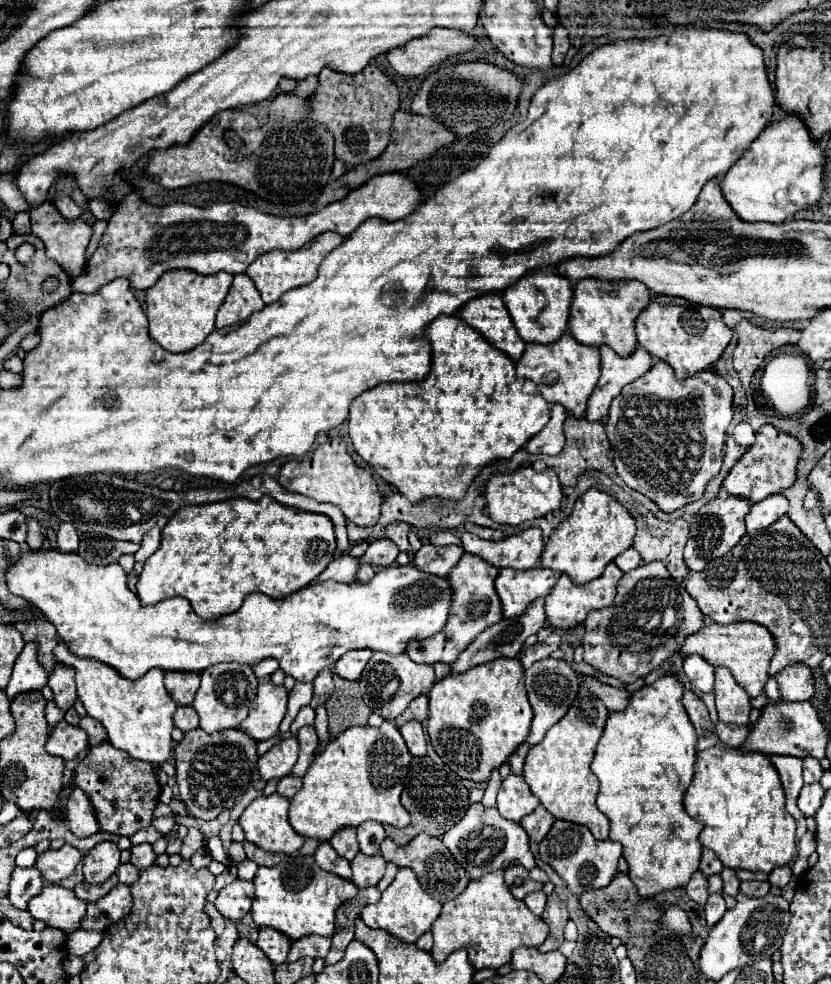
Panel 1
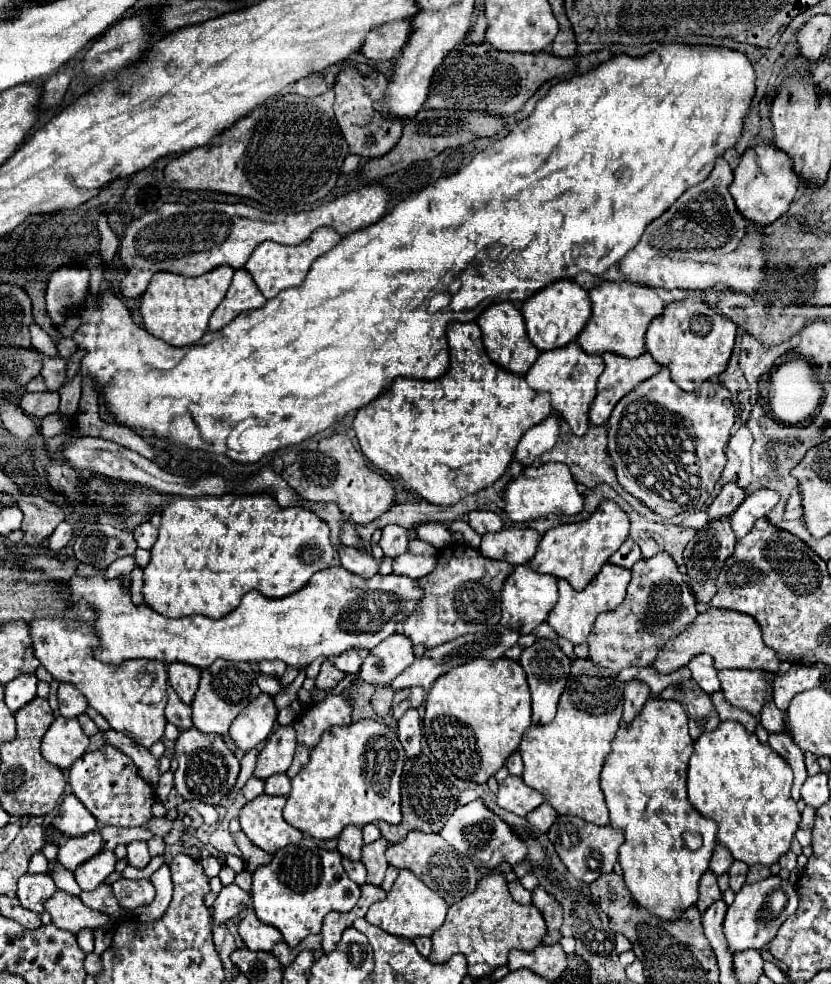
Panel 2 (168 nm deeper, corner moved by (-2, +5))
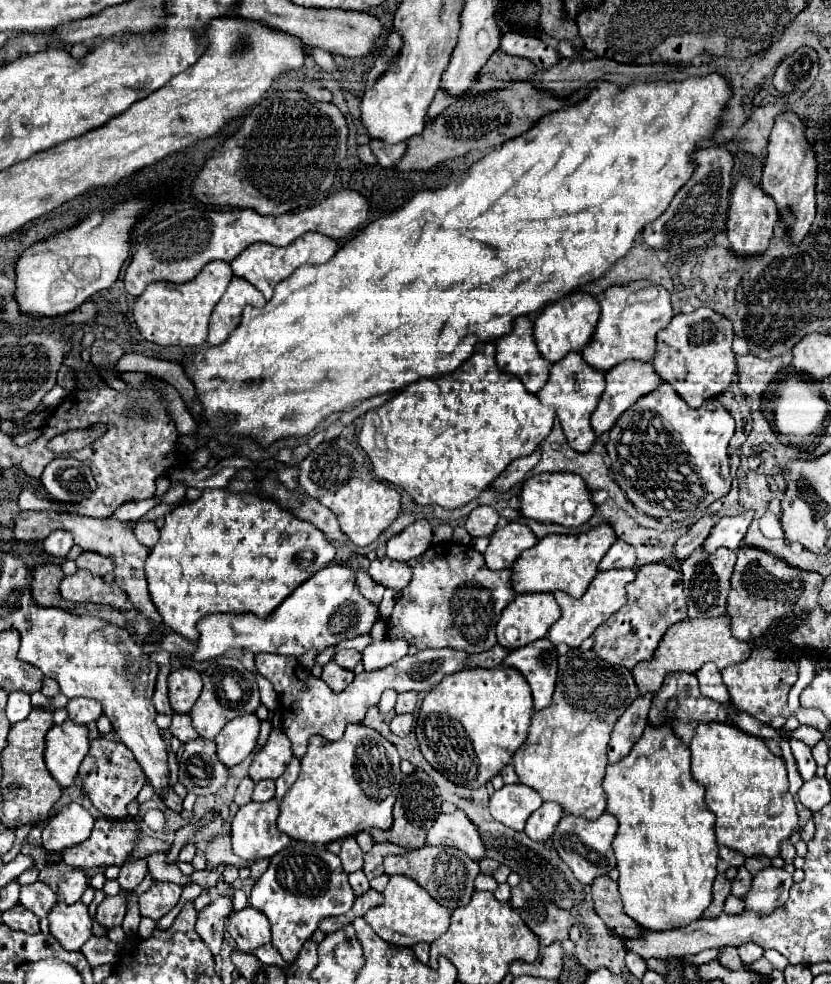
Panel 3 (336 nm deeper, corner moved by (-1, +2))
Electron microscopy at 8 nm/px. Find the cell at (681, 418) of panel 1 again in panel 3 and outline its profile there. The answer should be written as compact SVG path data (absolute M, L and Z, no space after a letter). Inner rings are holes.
M661 382L653 394L639 398L621 418L615 422L613 430L609 430L607 454L611 460L611 470L615 482L627 494L627 498L637 506L637 510L645 512L653 518L671 518L675 522L685 518L699 516L711 502L719 500L731 488L729 478L729 454L727 446L735 432L735 420L729 410L717 398L709 398L705 406L693 410L687 402L669 386Z

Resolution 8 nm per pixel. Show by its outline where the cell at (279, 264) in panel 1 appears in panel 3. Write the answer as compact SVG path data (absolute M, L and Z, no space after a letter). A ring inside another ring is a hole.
M307 232L285 248L275 248L271 244L253 244L231 262L231 268L237 276L249 280L267 300L271 300L275 284L289 278L303 264L323 264L323 262L331 260L337 250L339 250L339 244L333 238L317 234L317 232Z

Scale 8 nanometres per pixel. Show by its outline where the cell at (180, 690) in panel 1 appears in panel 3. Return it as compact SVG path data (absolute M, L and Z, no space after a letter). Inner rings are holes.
M175 668L169 674L169 700L177 714L187 714L201 694L201 674L195 668Z

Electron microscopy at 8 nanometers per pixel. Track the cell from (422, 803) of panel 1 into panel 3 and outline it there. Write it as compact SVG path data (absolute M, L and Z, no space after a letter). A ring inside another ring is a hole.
M415 770L411 774L407 774L403 778L397 802L393 806L393 816L395 822L389 830L379 830L379 828L371 828L371 836L375 842L393 842L397 846L405 846L407 850L415 850L425 846L425 838L427 838L427 830L429 826L435 822L437 814L439 814L439 804L441 804L441 792L439 786L433 782L433 778L425 772L425 770Z

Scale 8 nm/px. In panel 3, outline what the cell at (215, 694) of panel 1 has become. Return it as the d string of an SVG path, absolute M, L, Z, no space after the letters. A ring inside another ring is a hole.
M221 656L217 660L213 660L207 670L203 670L201 678L203 678L201 696L189 712L191 718L193 718L193 726L195 726L195 730L199 732L201 738L215 740L215 736L221 732L221 728L229 720L243 716L247 712L255 712L259 708L257 682L255 682L253 674L249 670L245 670L245 666L239 660Z

